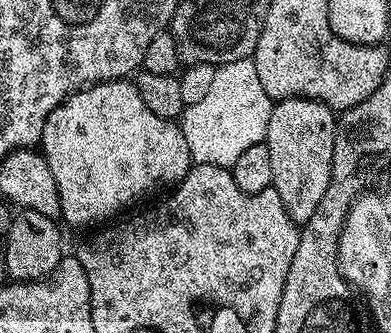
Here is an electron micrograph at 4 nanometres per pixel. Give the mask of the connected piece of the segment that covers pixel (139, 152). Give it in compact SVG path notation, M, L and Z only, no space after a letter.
M133 81L94 83L69 96L47 117L39 147L47 165L51 165L55 187L59 189L60 218L73 227L112 220L120 207L143 198L148 191L164 183L180 183L191 166L187 137L183 137L180 126L172 119L155 117L155 113L143 105L143 97L139 97L139 89Z

